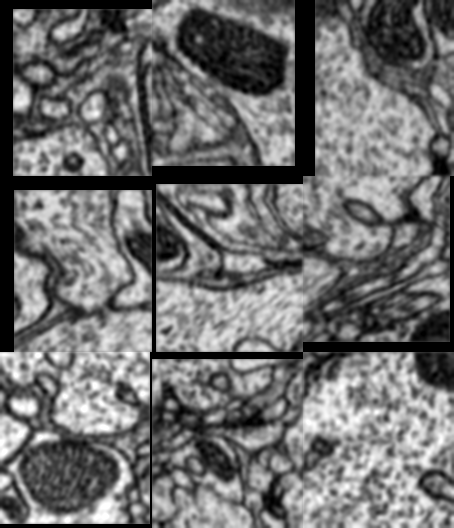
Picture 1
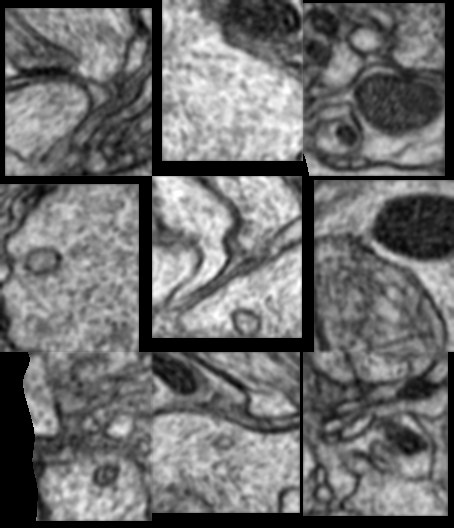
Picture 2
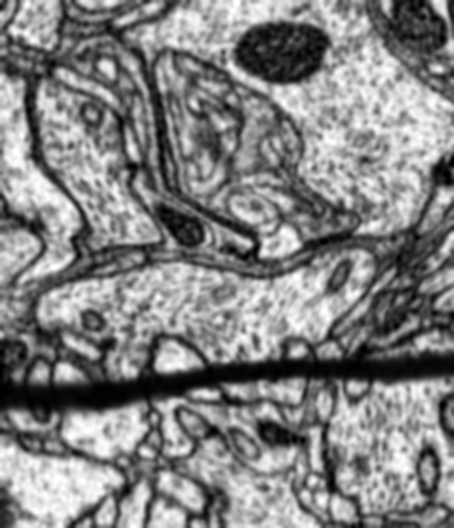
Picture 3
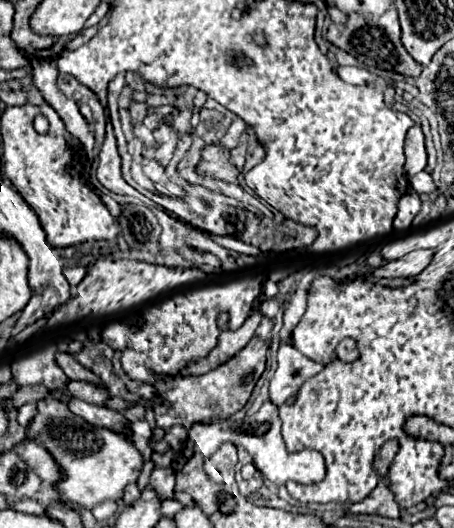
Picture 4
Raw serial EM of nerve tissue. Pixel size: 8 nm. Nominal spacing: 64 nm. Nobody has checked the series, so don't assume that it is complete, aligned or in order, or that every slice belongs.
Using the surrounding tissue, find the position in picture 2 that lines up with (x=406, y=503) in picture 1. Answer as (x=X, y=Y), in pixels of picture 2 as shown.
(x=128, y=317)

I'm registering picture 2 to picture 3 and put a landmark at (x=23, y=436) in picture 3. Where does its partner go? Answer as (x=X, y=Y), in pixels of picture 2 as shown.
(x=328, y=159)

